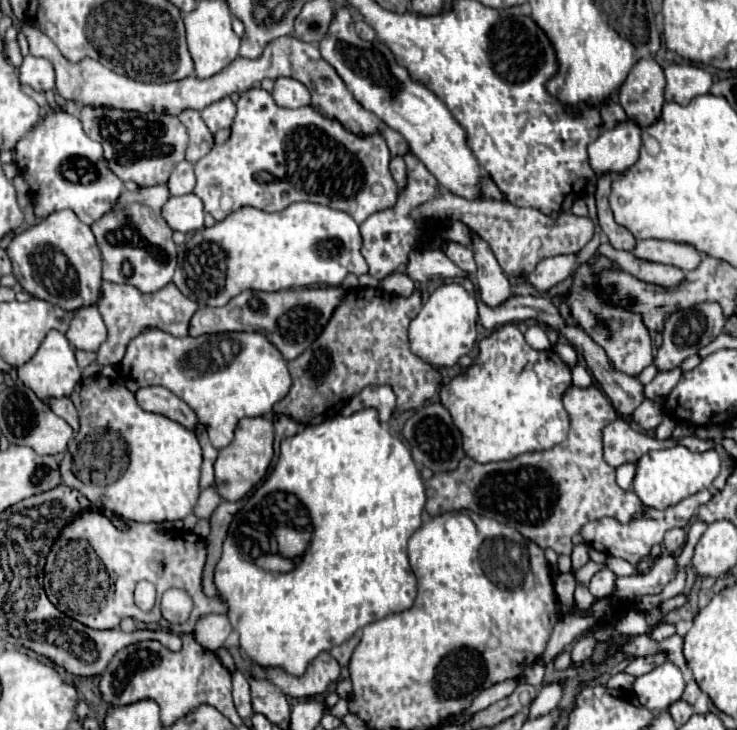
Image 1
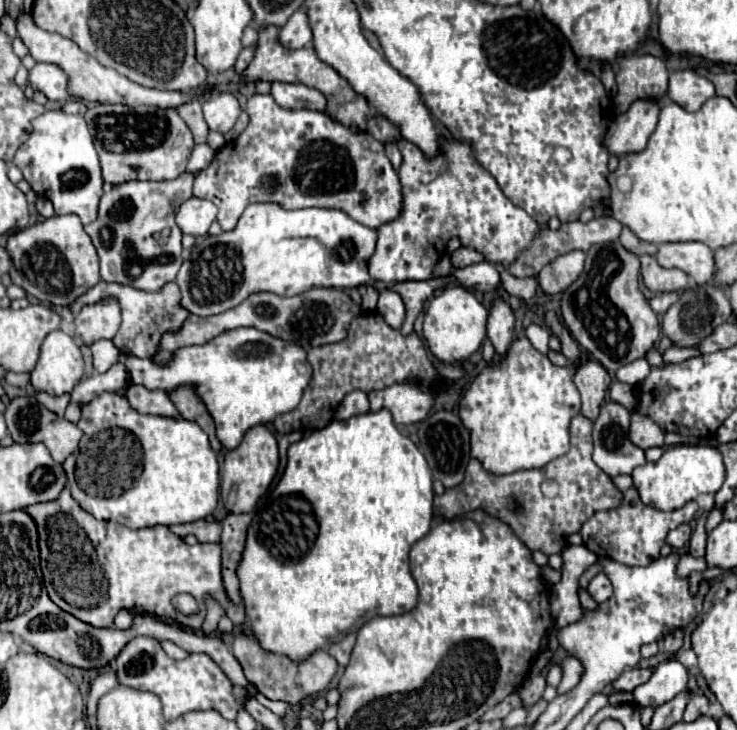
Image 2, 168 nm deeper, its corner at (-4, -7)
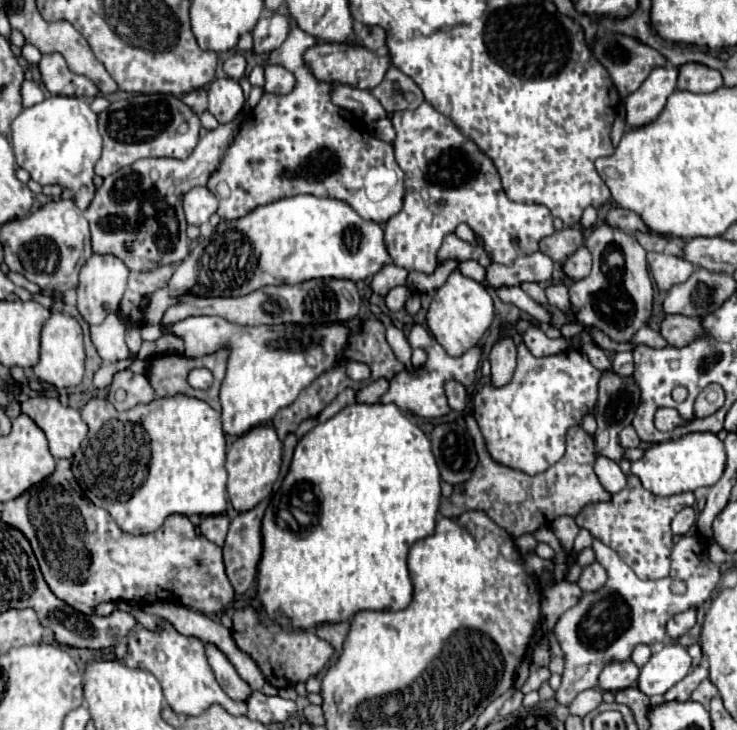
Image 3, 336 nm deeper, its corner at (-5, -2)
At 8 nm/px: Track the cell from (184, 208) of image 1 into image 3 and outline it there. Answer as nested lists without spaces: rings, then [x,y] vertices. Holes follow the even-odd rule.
[[[199,186],[199,188],[193,188],[185,194],[183,208],[185,208],[187,222],[201,226],[203,222],[209,220],[211,214],[217,212],[217,198],[207,188]]]

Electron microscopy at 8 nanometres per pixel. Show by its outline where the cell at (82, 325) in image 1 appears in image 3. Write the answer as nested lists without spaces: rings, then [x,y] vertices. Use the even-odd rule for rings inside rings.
[[[93,254],[79,272],[79,286],[77,286],[77,310],[89,324],[101,324],[109,312],[119,310],[119,302],[127,288],[129,268],[123,260],[111,254]]]

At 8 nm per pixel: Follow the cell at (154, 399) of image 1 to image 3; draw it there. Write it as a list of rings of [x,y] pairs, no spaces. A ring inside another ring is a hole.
[[[129,368],[119,370],[109,384],[107,400],[117,410],[129,410],[139,402],[151,402],[151,398],[155,398],[155,392],[147,378],[143,374],[133,374]]]

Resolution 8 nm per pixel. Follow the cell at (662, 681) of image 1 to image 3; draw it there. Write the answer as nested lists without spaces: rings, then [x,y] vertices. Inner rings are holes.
[[[669,644],[651,654],[649,662],[641,668],[639,690],[647,696],[663,696],[671,686],[681,682],[691,670],[691,656],[681,644]]]

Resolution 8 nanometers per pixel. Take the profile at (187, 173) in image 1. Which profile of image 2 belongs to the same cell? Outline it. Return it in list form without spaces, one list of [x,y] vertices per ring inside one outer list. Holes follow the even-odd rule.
[[[196,145],[194,147],[194,151],[192,151],[192,157],[190,157],[190,161],[188,161],[188,167],[186,167],[186,171],[190,173],[190,175],[196,175],[196,173],[200,173],[202,169],[206,169],[208,167],[208,163],[212,161],[212,157],[214,157],[214,149],[210,147],[210,145]]]

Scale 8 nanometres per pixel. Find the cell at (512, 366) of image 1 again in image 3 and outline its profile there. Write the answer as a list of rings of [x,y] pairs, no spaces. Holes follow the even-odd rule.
[[[519,344],[517,348],[517,370],[513,374],[513,380],[503,388],[483,386],[473,404],[475,404],[475,420],[481,428],[481,434],[487,442],[487,450],[499,464],[511,466],[515,470],[523,470],[527,474],[539,474],[545,472],[549,466],[553,466],[565,452],[565,434],[571,426],[581,424],[587,414],[593,414],[597,404],[597,382],[601,378],[601,370],[597,370],[587,356],[577,350],[569,348],[565,352],[535,358],[525,344]]]

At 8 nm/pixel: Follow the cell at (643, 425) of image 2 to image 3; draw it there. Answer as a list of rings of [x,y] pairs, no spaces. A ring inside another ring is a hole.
[[[625,426],[625,428],[619,432],[619,444],[621,444],[623,448],[637,448],[637,446],[641,444],[641,440],[639,440],[639,436],[637,436],[637,432],[635,432],[633,426]]]

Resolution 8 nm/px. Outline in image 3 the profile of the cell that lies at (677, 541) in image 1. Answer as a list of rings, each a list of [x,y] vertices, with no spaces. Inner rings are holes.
[[[687,506],[687,508],[679,510],[679,512],[677,512],[677,516],[675,516],[675,518],[673,518],[673,522],[671,522],[673,534],[677,534],[677,536],[687,534],[687,532],[695,526],[695,520],[697,520],[697,516],[695,516],[695,510],[693,510],[691,506]]]

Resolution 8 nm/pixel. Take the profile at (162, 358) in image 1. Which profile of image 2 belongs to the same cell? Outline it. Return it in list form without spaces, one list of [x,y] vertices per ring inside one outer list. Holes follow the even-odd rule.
[[[252,327],[226,331],[204,345],[180,347],[166,365],[130,355],[120,355],[120,361],[126,365],[130,379],[146,389],[170,393],[180,385],[196,385],[196,395],[210,411],[216,423],[216,437],[226,449],[236,449],[250,427],[270,423],[276,415],[292,411],[312,377],[302,347],[282,343],[282,339]],[[300,365],[304,371],[300,371]]]

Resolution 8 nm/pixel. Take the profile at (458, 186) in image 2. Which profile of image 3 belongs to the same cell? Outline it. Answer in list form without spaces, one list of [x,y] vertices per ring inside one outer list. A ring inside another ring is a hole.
[[[423,102],[417,110],[409,112],[395,112],[391,116],[393,128],[395,128],[395,160],[399,168],[405,172],[405,198],[403,198],[403,212],[399,210],[395,216],[391,216],[383,230],[385,230],[385,244],[389,254],[393,256],[393,264],[401,266],[405,270],[417,270],[423,274],[433,274],[437,268],[437,250],[441,246],[441,240],[445,234],[453,232],[461,222],[469,224],[479,236],[485,248],[489,248],[489,254],[493,262],[511,266],[515,258],[527,256],[539,250],[539,242],[545,236],[551,236],[555,232],[553,228],[553,216],[551,210],[543,204],[523,204],[523,202],[511,202],[501,186],[497,168],[493,166],[491,158],[479,150],[479,146],[465,138],[457,126],[437,112],[431,104]]]

